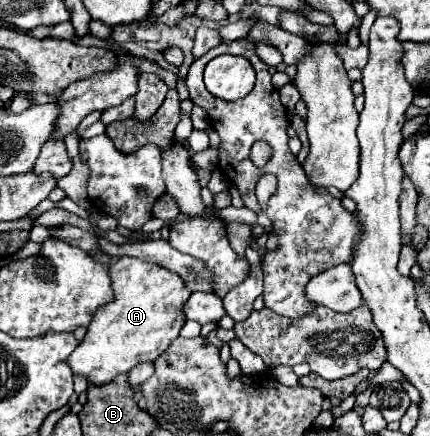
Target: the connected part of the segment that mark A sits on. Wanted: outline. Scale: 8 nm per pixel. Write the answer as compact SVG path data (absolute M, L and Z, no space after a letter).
M121 256L111 264L109 276L115 292L113 302L97 308L83 342L79 342L67 360L73 374L85 376L93 386L109 384L115 376L127 374L139 362L153 362L163 354L171 340L179 336L185 322L183 300L191 296L177 274L133 256Z

